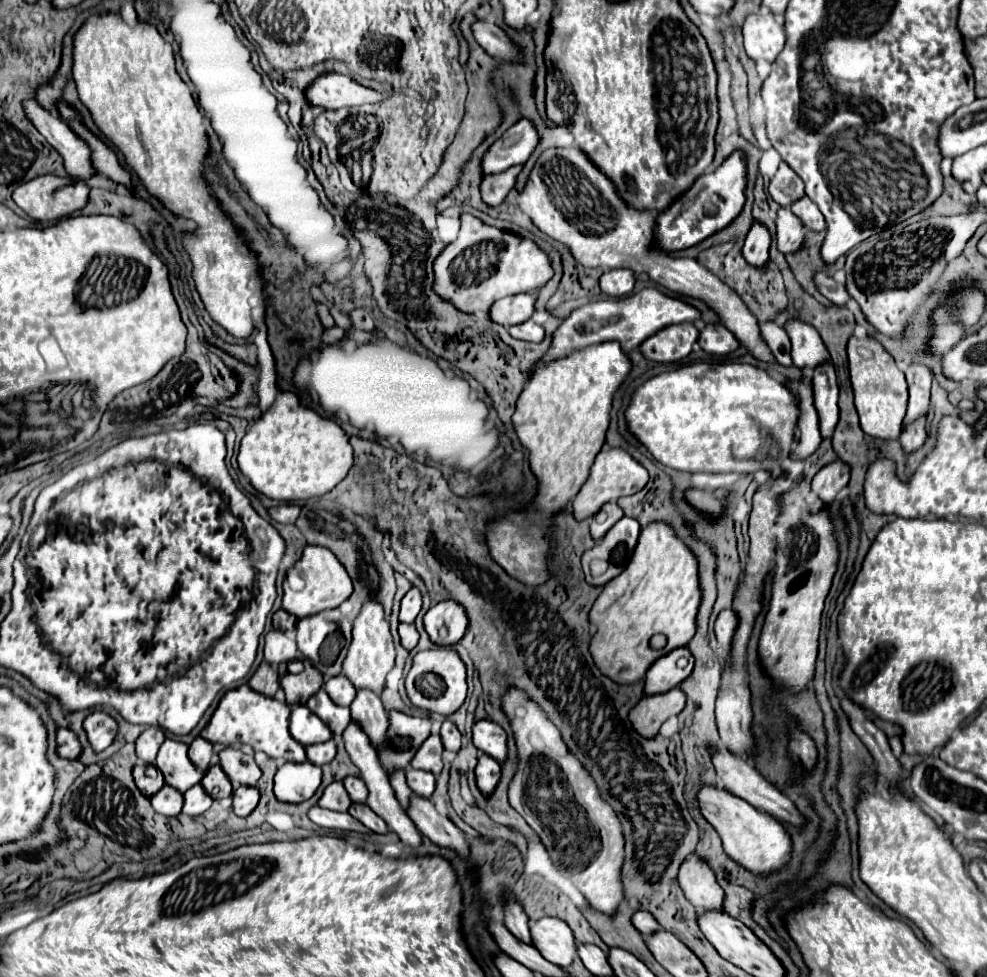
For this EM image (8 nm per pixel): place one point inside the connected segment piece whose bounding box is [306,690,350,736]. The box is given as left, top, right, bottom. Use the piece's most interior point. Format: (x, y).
(335, 717)

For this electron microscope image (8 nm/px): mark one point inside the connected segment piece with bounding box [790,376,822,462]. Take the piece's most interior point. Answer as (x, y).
(810, 437)

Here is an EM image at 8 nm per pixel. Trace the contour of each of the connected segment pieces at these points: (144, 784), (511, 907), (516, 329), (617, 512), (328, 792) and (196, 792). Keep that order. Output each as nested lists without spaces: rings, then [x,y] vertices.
[[[138,764],[134,768],[134,780],[136,780],[136,786],[140,788],[140,792],[148,798],[164,786],[164,778],[154,764]]]
[[[508,900],[506,908],[504,908],[504,914],[506,914],[506,928],[518,938],[522,940],[524,944],[532,944],[532,936],[530,936],[530,926],[528,926],[528,916],[524,914],[524,910],[520,908],[520,904],[516,904],[514,900]]]
[[[526,320],[522,324],[510,326],[508,332],[510,332],[512,338],[526,340],[526,342],[542,342],[544,340],[544,328],[538,326],[534,320]]]
[[[606,502],[596,516],[590,520],[590,532],[594,540],[600,540],[620,518],[624,516],[622,508],[616,502]]]
[[[332,782],[324,788],[322,798],[318,800],[318,804],[322,808],[330,808],[330,810],[338,810],[338,812],[346,812],[348,806],[352,804],[352,800],[348,798],[348,792],[344,790],[342,782]]]
[[[196,784],[196,786],[192,786],[190,790],[184,792],[182,812],[188,814],[188,816],[200,816],[210,808],[210,804],[212,804],[212,798],[206,794],[202,784]]]

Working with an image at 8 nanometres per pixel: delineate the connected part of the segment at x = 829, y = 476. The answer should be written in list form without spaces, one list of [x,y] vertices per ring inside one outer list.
[[[834,460],[820,468],[820,472],[812,478],[812,490],[816,490],[816,494],[830,504],[836,498],[836,494],[848,484],[848,480],[850,466],[842,460]]]

